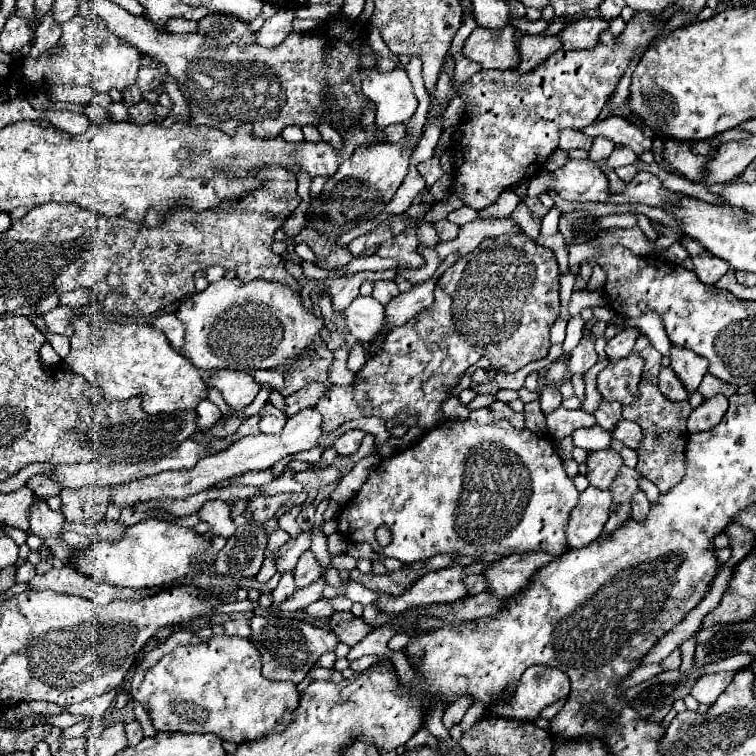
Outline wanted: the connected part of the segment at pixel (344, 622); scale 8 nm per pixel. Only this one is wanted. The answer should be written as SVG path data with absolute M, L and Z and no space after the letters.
M338 611L330 617L330 629L336 633L336 637L346 643L348 647L354 647L360 643L374 627L364 621L364 617L354 617L350 611Z

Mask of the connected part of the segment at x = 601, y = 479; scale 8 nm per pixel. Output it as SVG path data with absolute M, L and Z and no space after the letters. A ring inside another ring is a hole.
M608 449L608 451L590 453L586 465L588 465L588 473L586 473L588 483L598 489L608 489L612 479L616 477L616 471L622 465L622 459L614 449Z

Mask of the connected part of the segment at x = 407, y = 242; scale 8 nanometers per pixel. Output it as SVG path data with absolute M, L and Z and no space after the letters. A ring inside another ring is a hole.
M408 229L402 235L392 237L388 243L384 243L380 247L380 251L376 251L376 255L396 259L400 269L420 269L424 265L424 261L416 253L416 247L418 247L416 231L414 229Z

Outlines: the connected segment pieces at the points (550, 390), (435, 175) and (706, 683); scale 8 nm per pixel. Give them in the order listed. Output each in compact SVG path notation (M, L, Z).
M544 385L540 389L540 405L542 405L542 411L544 413L552 413L552 409L560 407L560 403L562 403L562 395L560 395L558 387Z
M432 157L430 161L424 161L424 163L418 163L418 173L424 177L426 181L426 187L432 187L442 175L442 167L440 167L440 159L438 157Z
M714 673L714 675L704 675L696 681L696 687L692 687L692 697L698 703L706 703L712 705L718 695L728 687L728 683L732 681L734 673Z

